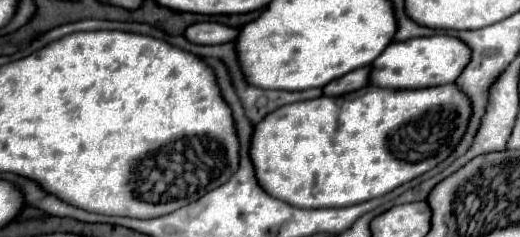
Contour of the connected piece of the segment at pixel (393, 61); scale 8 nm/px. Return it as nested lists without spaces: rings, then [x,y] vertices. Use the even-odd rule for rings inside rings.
[[[435,34],[429,38],[411,38],[405,42],[391,42],[371,64],[371,86],[389,90],[409,90],[409,88],[429,88],[455,82],[455,76],[463,72],[469,58],[467,46],[453,36]]]

